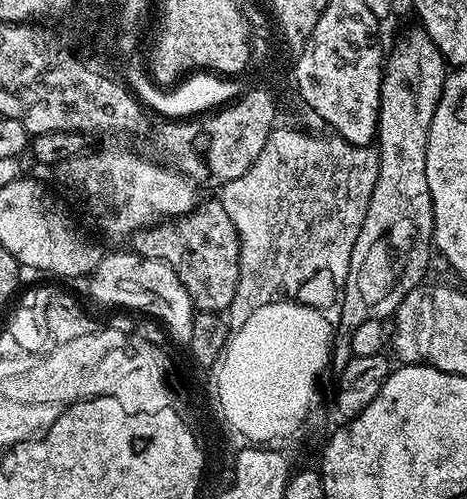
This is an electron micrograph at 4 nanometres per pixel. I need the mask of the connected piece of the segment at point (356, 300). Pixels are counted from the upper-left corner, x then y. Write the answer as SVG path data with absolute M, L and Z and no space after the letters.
M420 27L407 30L384 58L375 138L379 175L355 247L351 247L349 274L341 297L342 334L353 333L363 323L392 318L399 303L426 280L429 256L435 253L433 200L431 187L427 187L427 139L446 76L445 56Z

